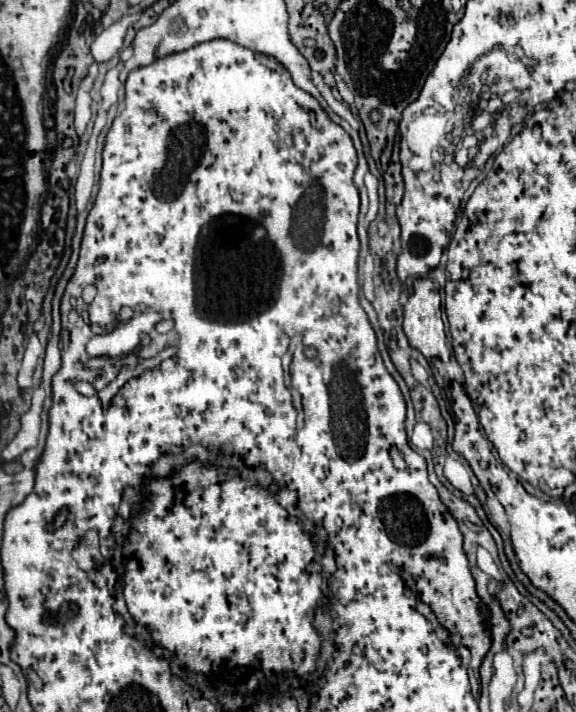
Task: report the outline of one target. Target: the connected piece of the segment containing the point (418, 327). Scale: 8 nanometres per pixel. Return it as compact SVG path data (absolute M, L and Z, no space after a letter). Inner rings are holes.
M424 281L422 285L412 285L412 299L404 305L404 331L414 349L418 349L428 361L438 359L443 362L449 361L452 350L449 347L442 317L440 317L440 293L438 285L432 281ZM426 283L426 285L424 285Z

